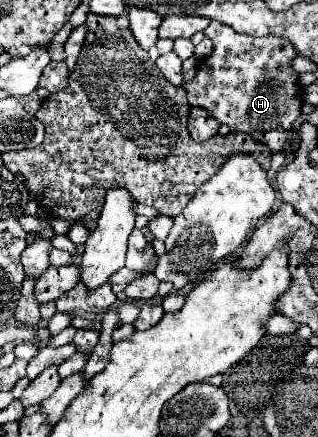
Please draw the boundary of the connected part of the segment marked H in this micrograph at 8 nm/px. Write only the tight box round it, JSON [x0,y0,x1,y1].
[182,21,302,153]

